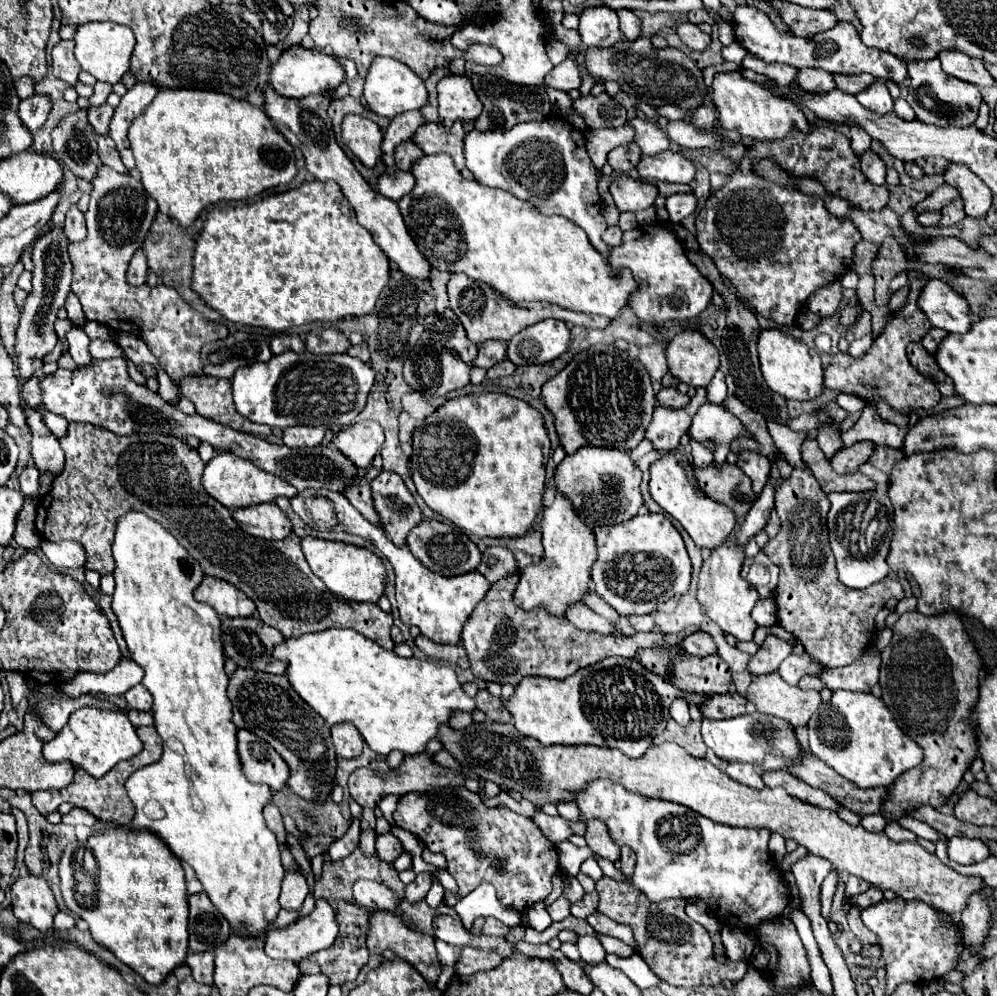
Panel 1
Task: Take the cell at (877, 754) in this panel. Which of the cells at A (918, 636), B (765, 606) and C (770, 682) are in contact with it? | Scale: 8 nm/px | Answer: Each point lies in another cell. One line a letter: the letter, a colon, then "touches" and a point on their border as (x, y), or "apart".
A: touches (908, 737)
B: apart
C: touches (813, 713)

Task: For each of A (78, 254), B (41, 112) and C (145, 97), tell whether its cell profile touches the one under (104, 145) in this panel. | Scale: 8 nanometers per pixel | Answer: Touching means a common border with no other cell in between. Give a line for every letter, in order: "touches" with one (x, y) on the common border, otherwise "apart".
A: touches (114, 169)
B: apart
C: touches (118, 152)

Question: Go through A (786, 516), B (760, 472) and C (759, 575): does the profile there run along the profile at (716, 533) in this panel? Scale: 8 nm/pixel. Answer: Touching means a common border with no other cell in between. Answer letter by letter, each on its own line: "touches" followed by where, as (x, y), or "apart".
A: apart
B: apart
C: apart

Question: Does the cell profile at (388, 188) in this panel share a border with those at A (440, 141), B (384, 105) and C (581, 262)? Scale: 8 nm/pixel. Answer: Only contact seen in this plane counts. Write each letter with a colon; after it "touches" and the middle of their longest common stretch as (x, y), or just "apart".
A: apart
B: apart
C: touches (412, 188)

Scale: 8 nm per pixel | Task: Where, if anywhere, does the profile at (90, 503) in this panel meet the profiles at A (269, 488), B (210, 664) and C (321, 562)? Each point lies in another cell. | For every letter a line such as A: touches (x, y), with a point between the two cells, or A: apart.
A: touches (210, 495)
B: touches (162, 527)
C: touches (310, 566)

